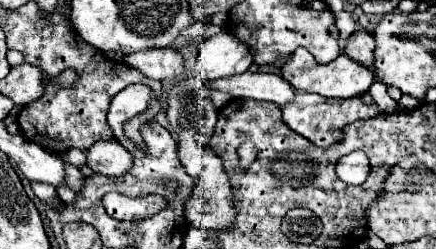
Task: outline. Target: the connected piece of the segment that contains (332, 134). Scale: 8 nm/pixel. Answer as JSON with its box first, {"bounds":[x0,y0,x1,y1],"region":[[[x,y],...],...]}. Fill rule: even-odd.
{"bounds":[282,91,380,147],"region":[[[298,91],[294,103],[282,107],[282,119],[284,123],[296,131],[298,135],[306,137],[310,143],[314,143],[316,147],[328,147],[334,141],[338,141],[342,137],[342,127],[356,121],[356,119],[368,119],[368,117],[376,117],[380,113],[378,105],[362,105],[360,99],[344,99],[344,101],[336,101],[336,99],[318,99],[318,95],[314,93],[304,93]]]}

